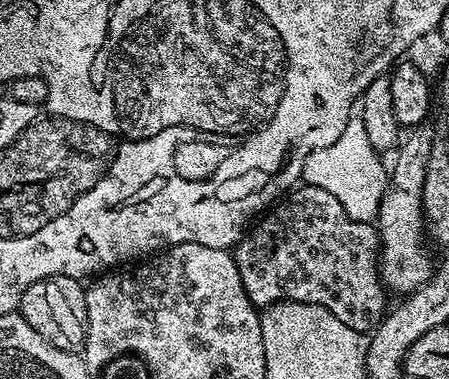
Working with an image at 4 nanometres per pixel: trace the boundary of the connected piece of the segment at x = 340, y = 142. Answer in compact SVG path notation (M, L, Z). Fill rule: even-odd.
M353 117L345 125L341 137L333 145L315 151L303 166L302 180L309 185L332 193L347 215L352 217L378 216L382 197L389 186L389 171L382 159L369 145L362 118Z

